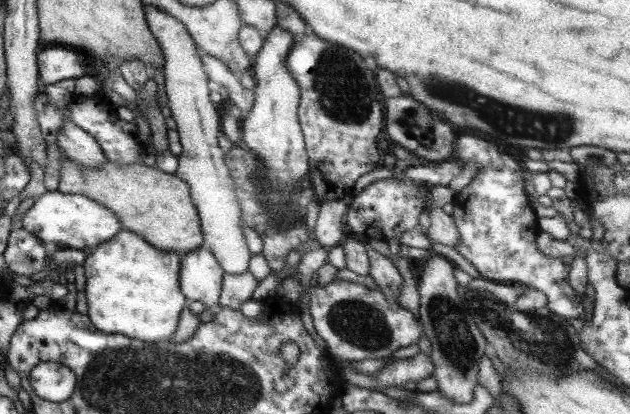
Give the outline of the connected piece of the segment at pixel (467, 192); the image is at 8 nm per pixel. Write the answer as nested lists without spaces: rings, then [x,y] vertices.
[[[462,135],[455,139],[454,151],[451,160],[465,162],[468,160],[479,161],[484,164],[472,181],[464,187],[460,193],[455,193],[452,201],[453,211],[451,214],[452,221],[459,233],[459,238],[453,247],[458,251],[468,263],[474,266],[482,278],[486,278],[491,282],[514,283],[523,285],[525,288],[540,290],[546,298],[546,307],[556,315],[565,317],[566,319],[574,319],[582,317],[582,304],[580,297],[575,294],[573,287],[567,282],[568,268],[561,259],[553,258],[540,253],[535,246],[535,237],[538,233],[538,225],[536,216],[532,206],[528,203],[527,195],[524,191],[522,173],[514,158],[502,154],[494,145],[470,137],[470,135]]]

